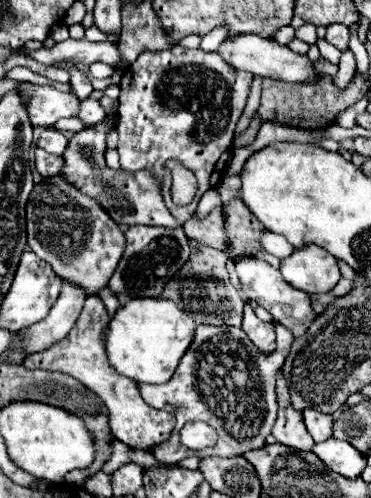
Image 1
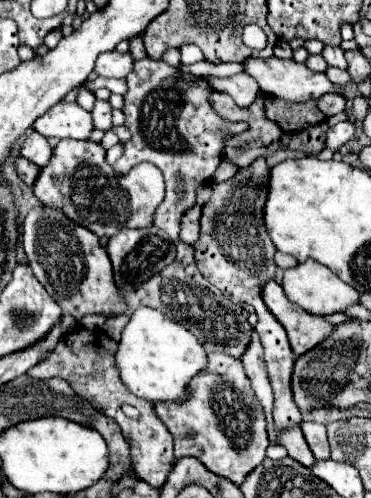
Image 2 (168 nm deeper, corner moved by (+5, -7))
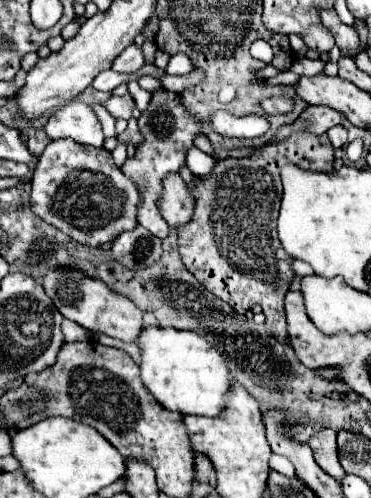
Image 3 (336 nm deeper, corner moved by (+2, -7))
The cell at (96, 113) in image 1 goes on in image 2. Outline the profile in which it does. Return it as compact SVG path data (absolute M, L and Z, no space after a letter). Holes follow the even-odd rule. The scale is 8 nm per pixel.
M97 100L93 110L91 110L91 116L93 116L95 128L99 128L99 130L109 130L111 128L111 104L109 102Z

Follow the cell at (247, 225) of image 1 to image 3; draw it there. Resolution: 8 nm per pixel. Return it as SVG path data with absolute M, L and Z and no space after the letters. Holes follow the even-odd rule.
M292 132L280 142L270 144L244 158L218 160L208 176L202 176L202 178L196 176L194 182L188 186L196 204L194 214L190 218L190 224L176 228L180 258L184 266L190 268L190 272L196 276L196 280L238 314L245 315L255 304L262 304L268 332L274 332L274 336L282 336L282 340L286 340L284 296L290 290L294 272L290 268L292 258L286 254L286 250L282 248L276 236L276 218L278 218L280 200L282 200L280 168L284 164L294 164L302 170L332 172L334 170L332 162L334 162L334 148L328 136L326 134L310 136L310 132Z

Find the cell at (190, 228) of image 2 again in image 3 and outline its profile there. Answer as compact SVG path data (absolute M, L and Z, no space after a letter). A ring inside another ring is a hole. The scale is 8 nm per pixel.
M168 174L162 180L162 194L158 198L158 210L170 228L186 224L194 210L194 198L190 196L180 174Z

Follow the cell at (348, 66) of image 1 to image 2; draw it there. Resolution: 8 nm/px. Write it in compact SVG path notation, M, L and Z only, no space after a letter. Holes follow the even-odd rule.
M323 94L319 98L319 110L325 116L333 116L337 112L343 112L345 110L345 104L347 104L347 98L341 96L341 94Z

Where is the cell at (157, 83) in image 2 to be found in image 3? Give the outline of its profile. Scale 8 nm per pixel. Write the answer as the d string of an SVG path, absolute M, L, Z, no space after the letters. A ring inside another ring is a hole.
M162 90L152 94L152 102L142 112L138 126L144 134L144 144L136 148L136 156L128 158L122 172L138 186L140 202L138 202L138 224L150 230L158 238L168 236L168 224L162 220L160 212L156 210L156 200L162 190L162 176L170 172L178 172L182 164L186 164L186 150L192 146L192 138L200 134L198 122L182 108L182 102L178 100L178 94Z

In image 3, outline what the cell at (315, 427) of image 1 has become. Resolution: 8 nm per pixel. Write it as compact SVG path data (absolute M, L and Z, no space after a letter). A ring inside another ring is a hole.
M322 430L322 432L316 432L308 446L312 448L312 454L314 454L314 460L318 462L318 466L330 474L334 480L342 480L346 476L344 468L340 466L340 460L338 460L338 450L336 450L336 432L334 430Z

